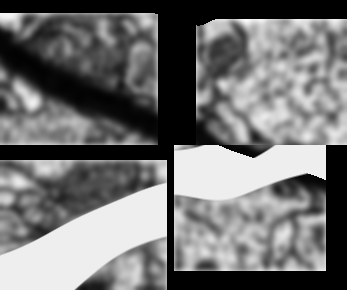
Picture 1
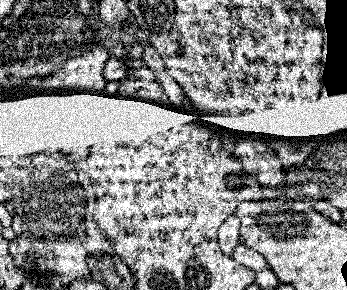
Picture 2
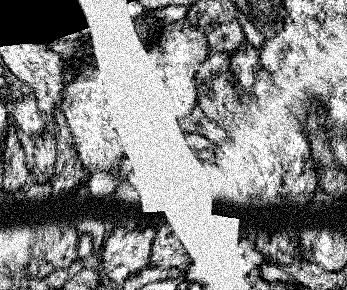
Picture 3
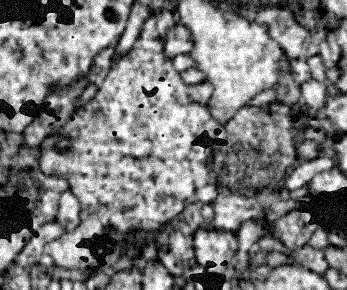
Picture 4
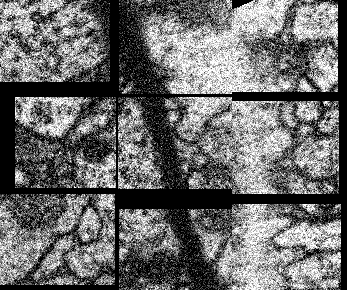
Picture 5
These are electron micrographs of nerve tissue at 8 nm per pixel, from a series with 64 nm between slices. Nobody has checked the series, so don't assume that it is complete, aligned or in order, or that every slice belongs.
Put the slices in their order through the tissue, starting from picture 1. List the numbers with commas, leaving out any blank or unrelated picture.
1, 2, 4, 5, 3

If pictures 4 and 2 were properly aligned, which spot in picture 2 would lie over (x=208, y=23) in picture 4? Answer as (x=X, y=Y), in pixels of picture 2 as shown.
(x=82, y=64)

